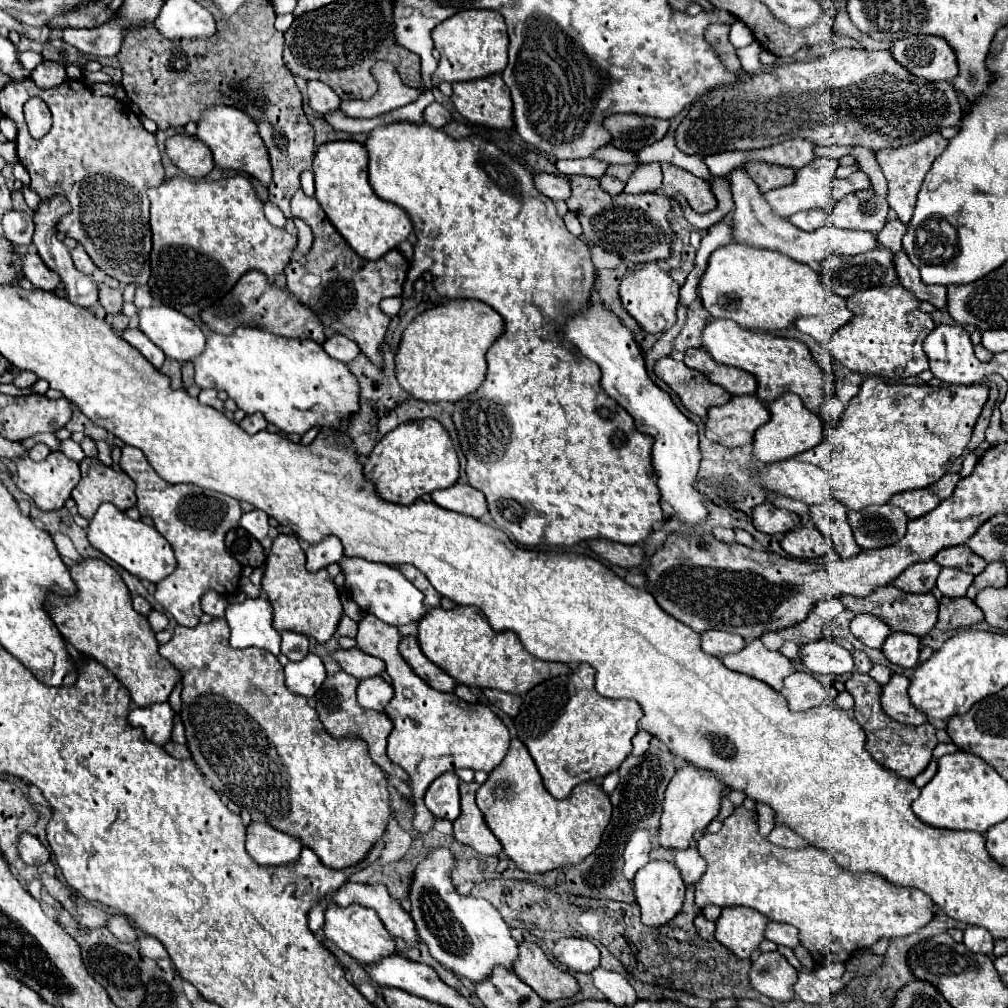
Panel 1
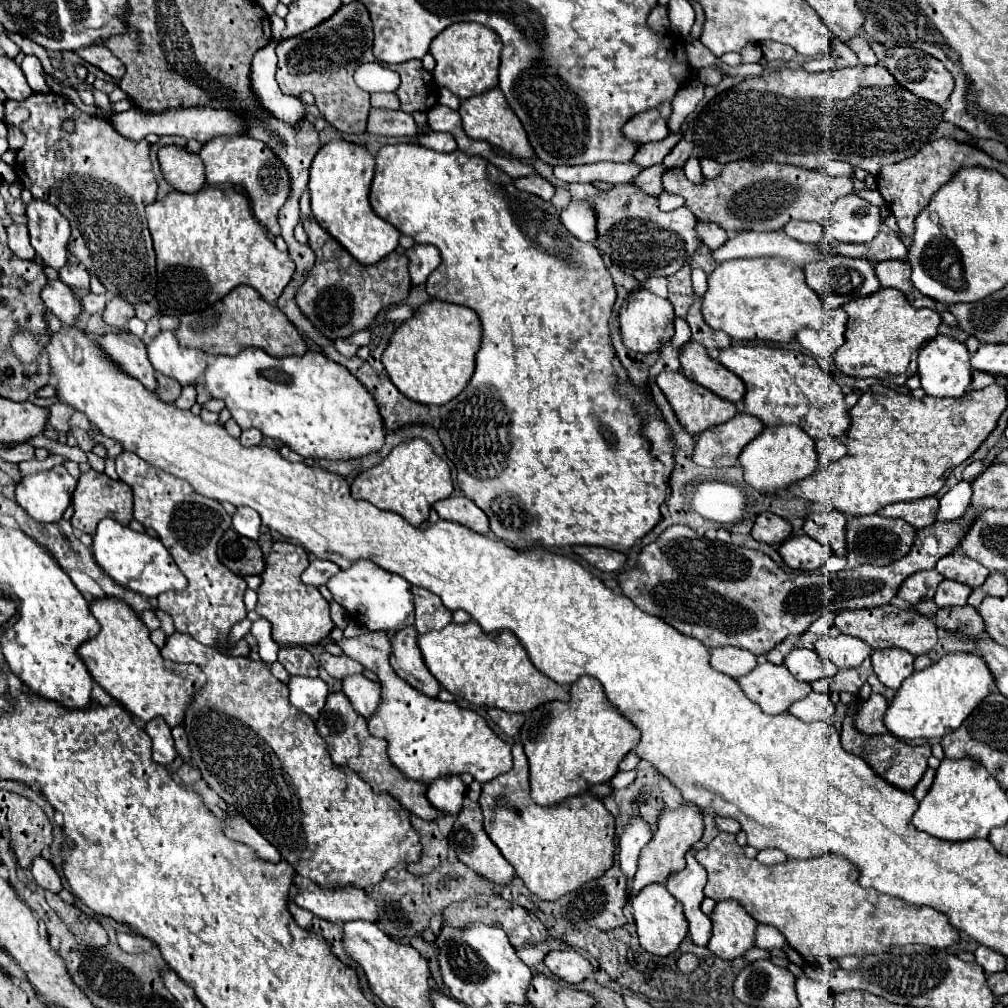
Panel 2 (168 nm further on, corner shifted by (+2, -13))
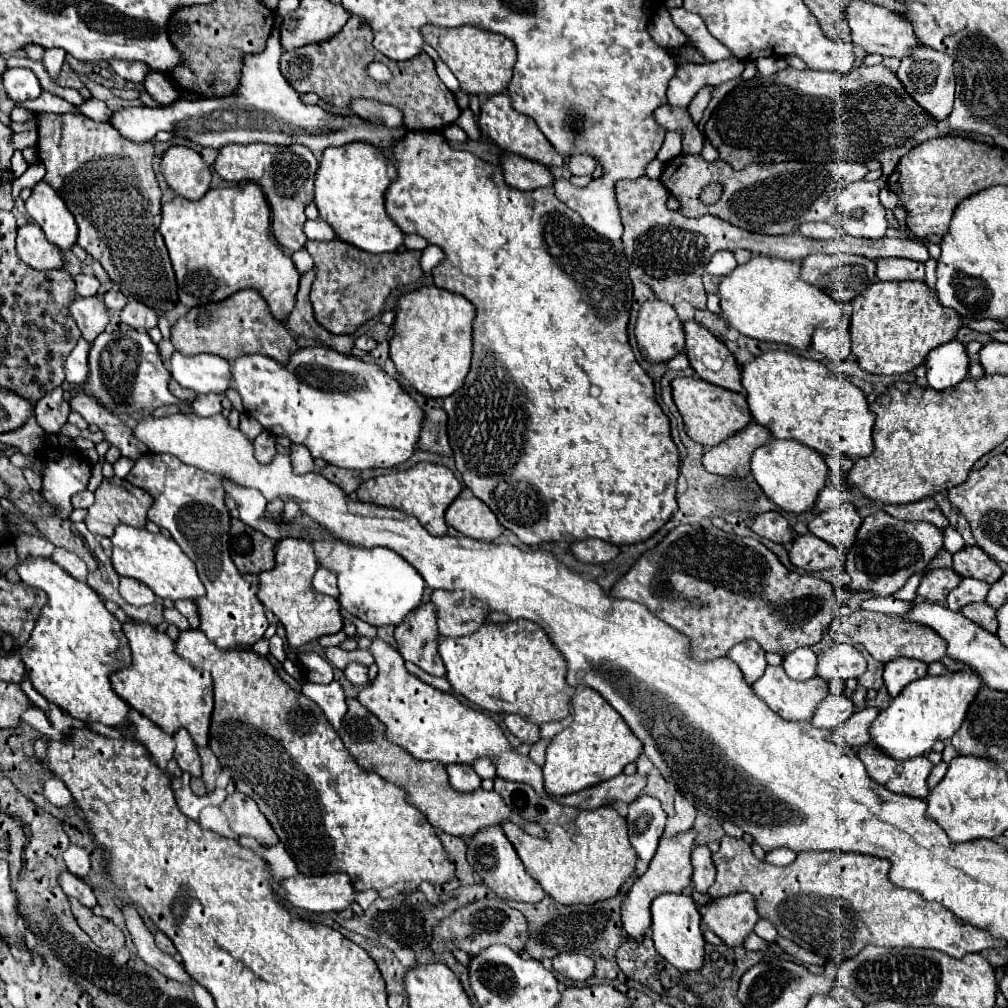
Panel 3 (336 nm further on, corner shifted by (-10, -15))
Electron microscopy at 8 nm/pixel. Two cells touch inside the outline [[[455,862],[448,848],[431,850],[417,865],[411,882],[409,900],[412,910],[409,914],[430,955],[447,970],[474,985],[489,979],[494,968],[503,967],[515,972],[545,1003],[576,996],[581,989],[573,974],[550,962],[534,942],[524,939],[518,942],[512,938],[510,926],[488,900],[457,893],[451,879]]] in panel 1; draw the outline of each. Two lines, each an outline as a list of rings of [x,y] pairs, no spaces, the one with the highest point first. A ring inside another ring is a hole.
[[[439,847],[431,850],[414,871],[409,894],[412,910],[409,914],[419,939],[426,943],[430,955],[442,966],[474,985],[489,979],[497,967],[514,972],[519,942],[512,938],[510,926],[488,900],[457,893],[451,879],[455,862],[451,850]]]
[[[522,939],[518,948],[514,972],[545,1003],[569,999],[580,992],[580,986],[573,974],[550,962],[539,945]]]

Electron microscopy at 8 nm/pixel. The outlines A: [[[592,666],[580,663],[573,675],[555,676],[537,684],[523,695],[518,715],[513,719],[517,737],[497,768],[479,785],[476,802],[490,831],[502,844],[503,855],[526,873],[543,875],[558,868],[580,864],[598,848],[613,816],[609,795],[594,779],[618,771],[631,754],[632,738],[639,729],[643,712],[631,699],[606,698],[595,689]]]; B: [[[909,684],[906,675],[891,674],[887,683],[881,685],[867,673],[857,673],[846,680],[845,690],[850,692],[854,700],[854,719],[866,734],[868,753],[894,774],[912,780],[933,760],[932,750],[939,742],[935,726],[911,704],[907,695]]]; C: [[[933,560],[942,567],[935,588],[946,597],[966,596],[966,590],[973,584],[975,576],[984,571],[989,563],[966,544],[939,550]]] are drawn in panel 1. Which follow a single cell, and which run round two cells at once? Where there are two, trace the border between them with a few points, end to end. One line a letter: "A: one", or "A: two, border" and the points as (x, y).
A: two, border (516, 737), (533, 760), (542, 785), (555, 798), (568, 797), (581, 781), (593, 781)
B: two, border (881, 685), (878, 705), (881, 711), (889, 718), (908, 725), (920, 725), (928, 721)
C: two, border (942, 567), (954, 567), (974, 576)

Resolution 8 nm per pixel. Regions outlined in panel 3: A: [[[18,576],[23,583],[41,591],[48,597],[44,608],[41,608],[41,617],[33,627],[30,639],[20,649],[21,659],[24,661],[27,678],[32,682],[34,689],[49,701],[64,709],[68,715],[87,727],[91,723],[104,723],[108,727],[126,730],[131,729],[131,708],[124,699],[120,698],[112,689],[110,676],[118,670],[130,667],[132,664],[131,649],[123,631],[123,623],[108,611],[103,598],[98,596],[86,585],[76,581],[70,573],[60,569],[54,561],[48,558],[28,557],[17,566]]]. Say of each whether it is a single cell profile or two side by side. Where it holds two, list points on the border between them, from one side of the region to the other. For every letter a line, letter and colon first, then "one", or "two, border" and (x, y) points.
A: one

